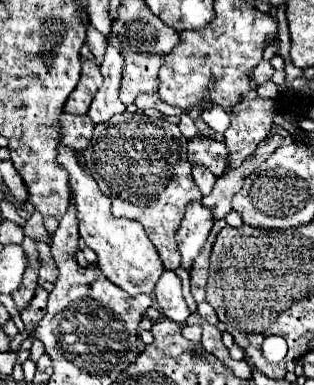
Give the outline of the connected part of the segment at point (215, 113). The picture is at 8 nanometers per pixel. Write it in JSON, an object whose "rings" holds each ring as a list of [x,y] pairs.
{"rings":[[[209,107],[209,111],[203,111],[201,119],[213,129],[223,133],[229,127],[229,115],[225,113],[223,107]]]}

